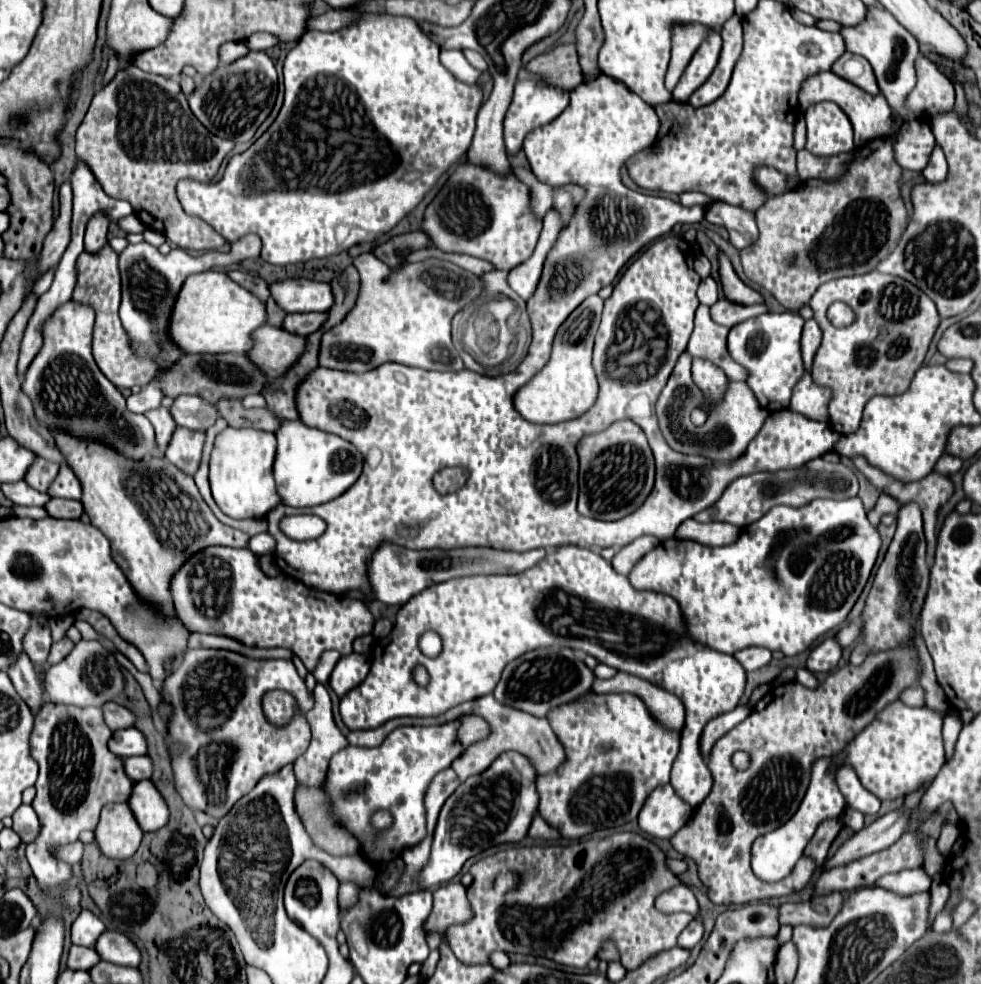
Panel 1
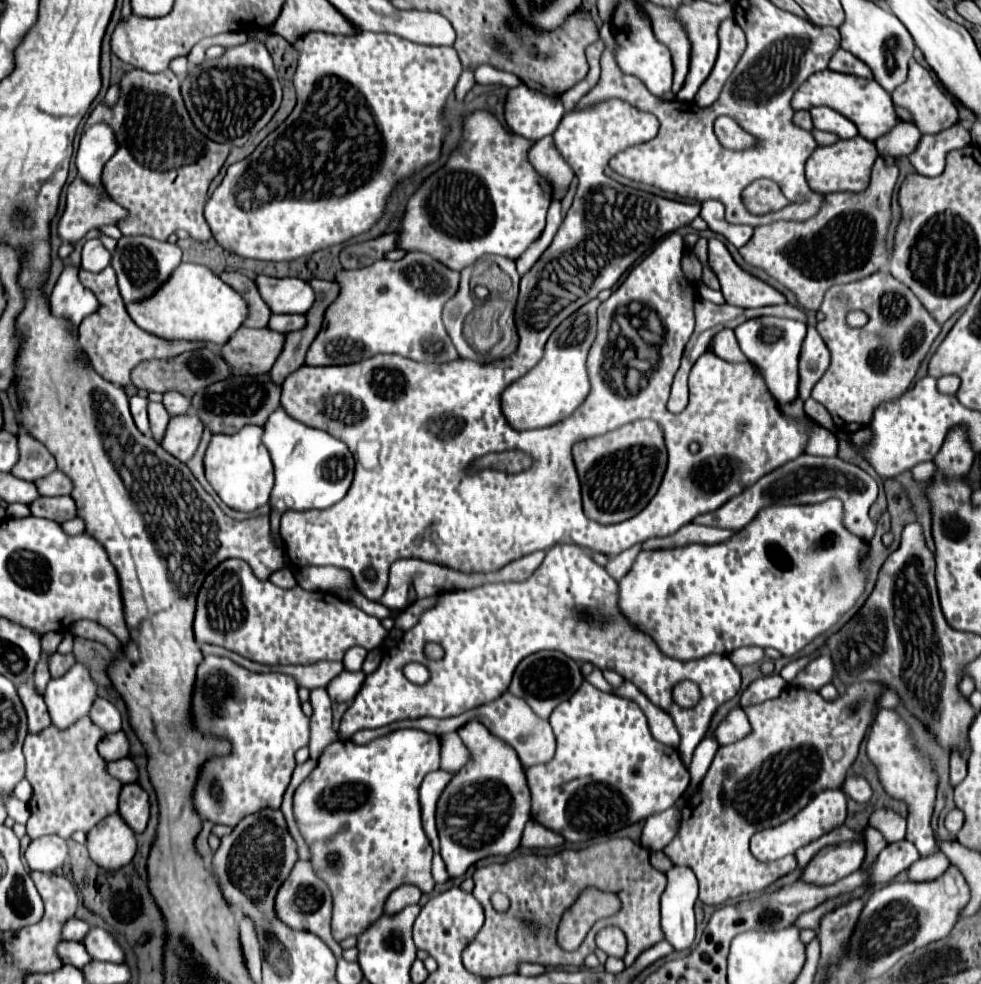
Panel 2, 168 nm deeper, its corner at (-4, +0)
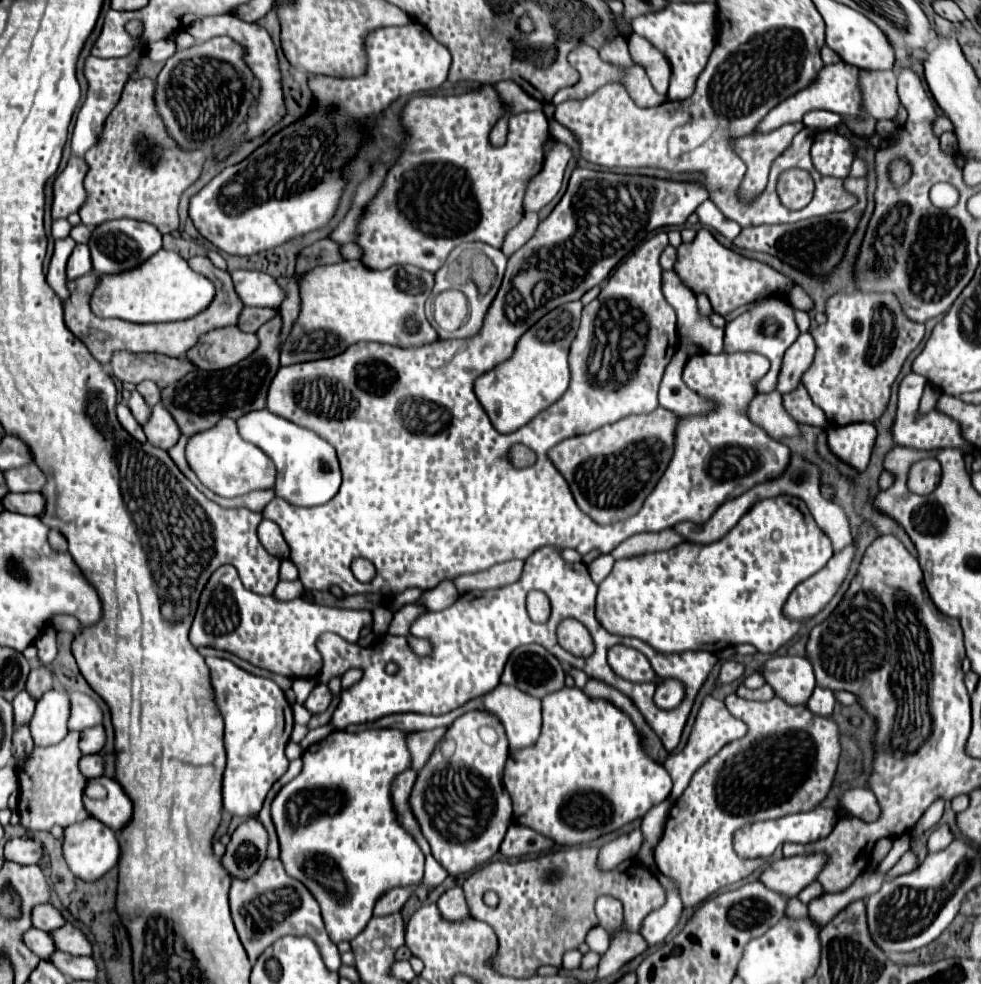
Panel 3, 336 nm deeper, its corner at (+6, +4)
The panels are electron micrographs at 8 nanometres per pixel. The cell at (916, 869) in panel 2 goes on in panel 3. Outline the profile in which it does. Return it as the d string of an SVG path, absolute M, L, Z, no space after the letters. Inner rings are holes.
M939 824L939 826L931 832L931 836L929 836L929 840L927 840L929 852L937 852L937 850L949 846L949 842L953 842L953 838L955 838L953 832L951 832L945 824Z

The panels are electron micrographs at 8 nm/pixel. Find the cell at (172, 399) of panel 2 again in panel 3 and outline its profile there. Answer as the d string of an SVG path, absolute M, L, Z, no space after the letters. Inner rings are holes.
M149 380L139 382L139 384L137 384L137 392L145 398L145 402L147 402L149 406L155 406L155 404L159 402L159 394L161 394L161 390L157 388L155 382L149 382Z

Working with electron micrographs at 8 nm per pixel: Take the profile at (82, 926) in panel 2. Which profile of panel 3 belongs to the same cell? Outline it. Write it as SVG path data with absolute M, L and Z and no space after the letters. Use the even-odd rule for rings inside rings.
M51 904L35 906L35 910L31 910L31 916L33 916L33 926L39 930L45 930L45 932L51 932L65 924L63 916Z

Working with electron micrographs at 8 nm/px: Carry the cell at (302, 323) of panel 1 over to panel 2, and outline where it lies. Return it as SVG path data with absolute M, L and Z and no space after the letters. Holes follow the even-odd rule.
M273 314L269 320L269 328L277 330L281 334L289 334L293 330L303 330L305 316L303 314Z

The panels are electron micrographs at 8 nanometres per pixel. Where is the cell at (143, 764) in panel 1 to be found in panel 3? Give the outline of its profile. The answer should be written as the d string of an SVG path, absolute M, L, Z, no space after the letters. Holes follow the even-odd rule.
M99 754L83 756L79 760L79 770L85 774L85 778L97 778L103 774L103 760Z

